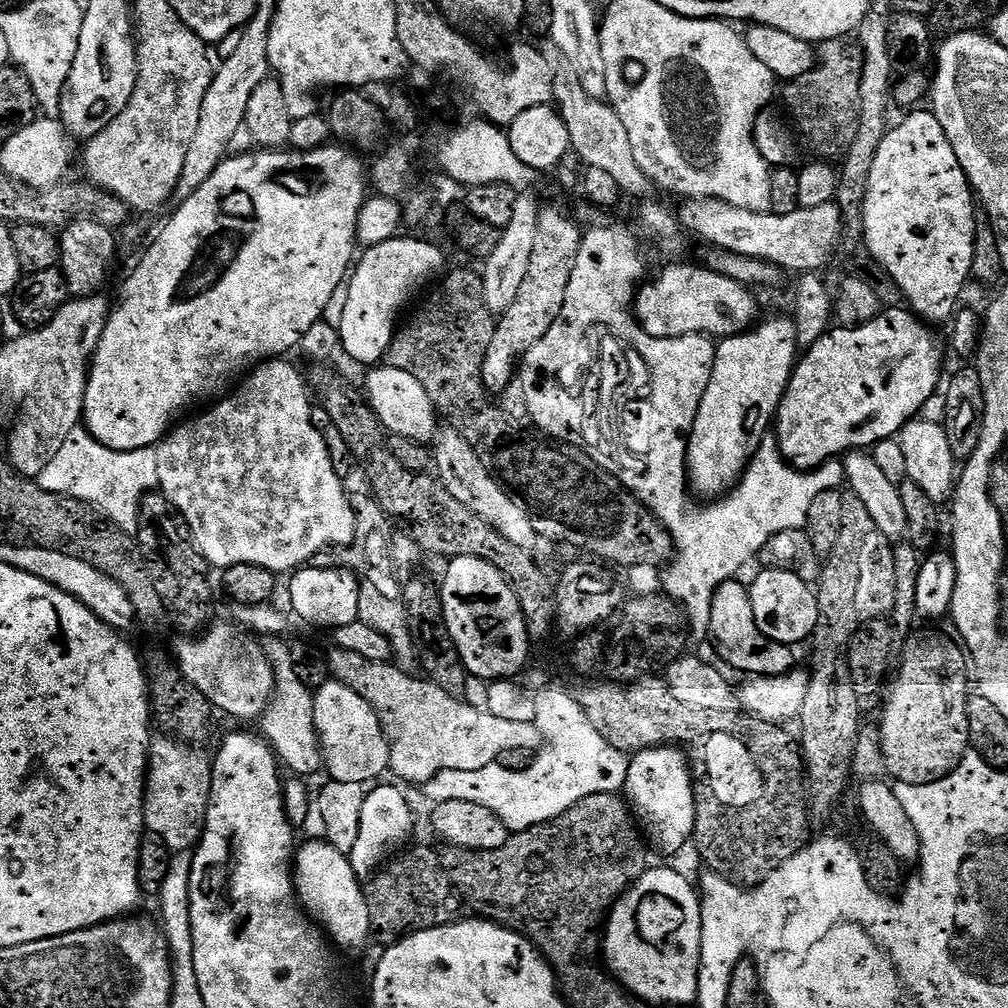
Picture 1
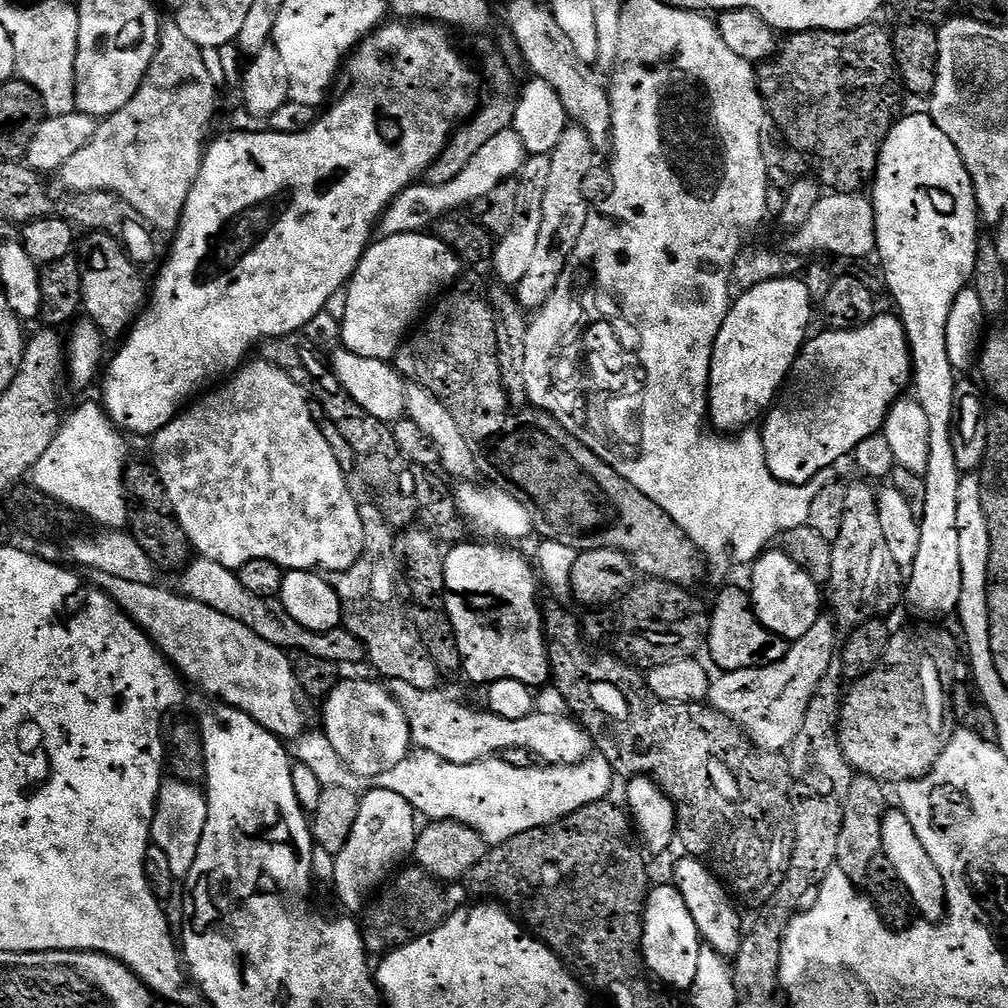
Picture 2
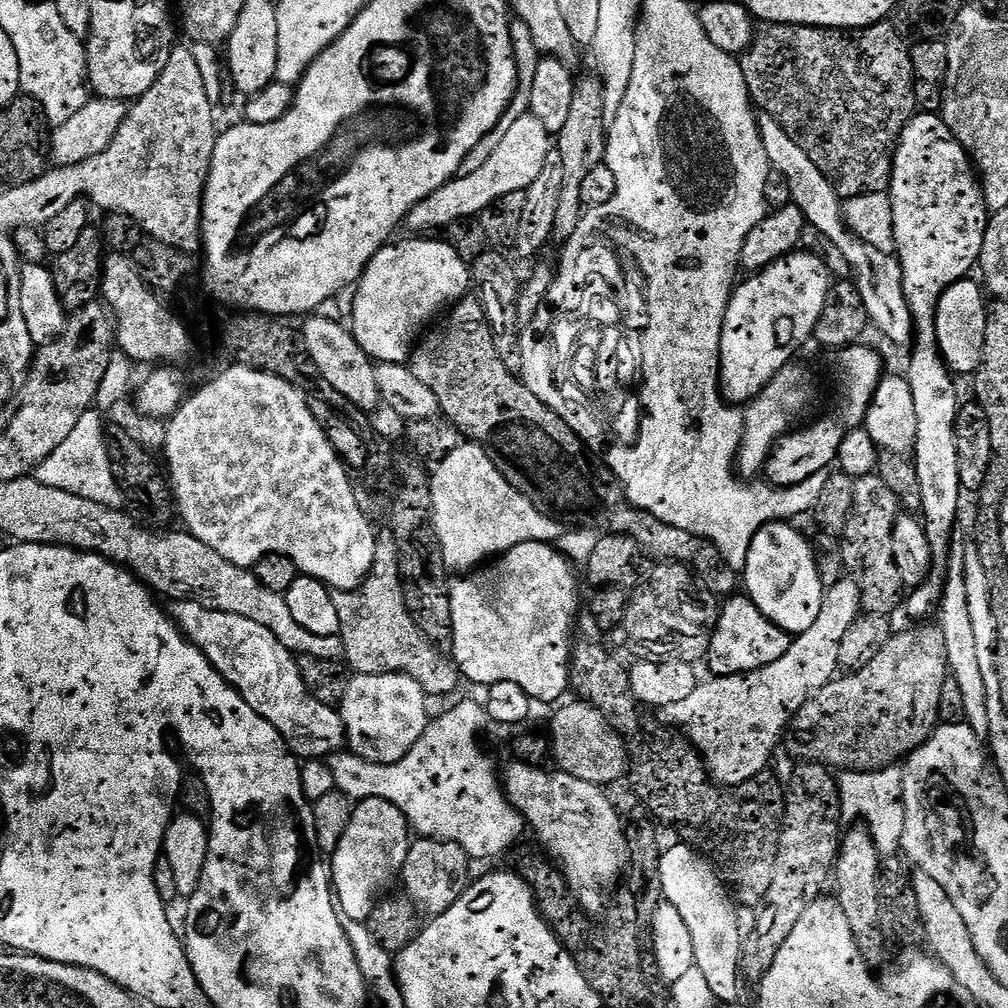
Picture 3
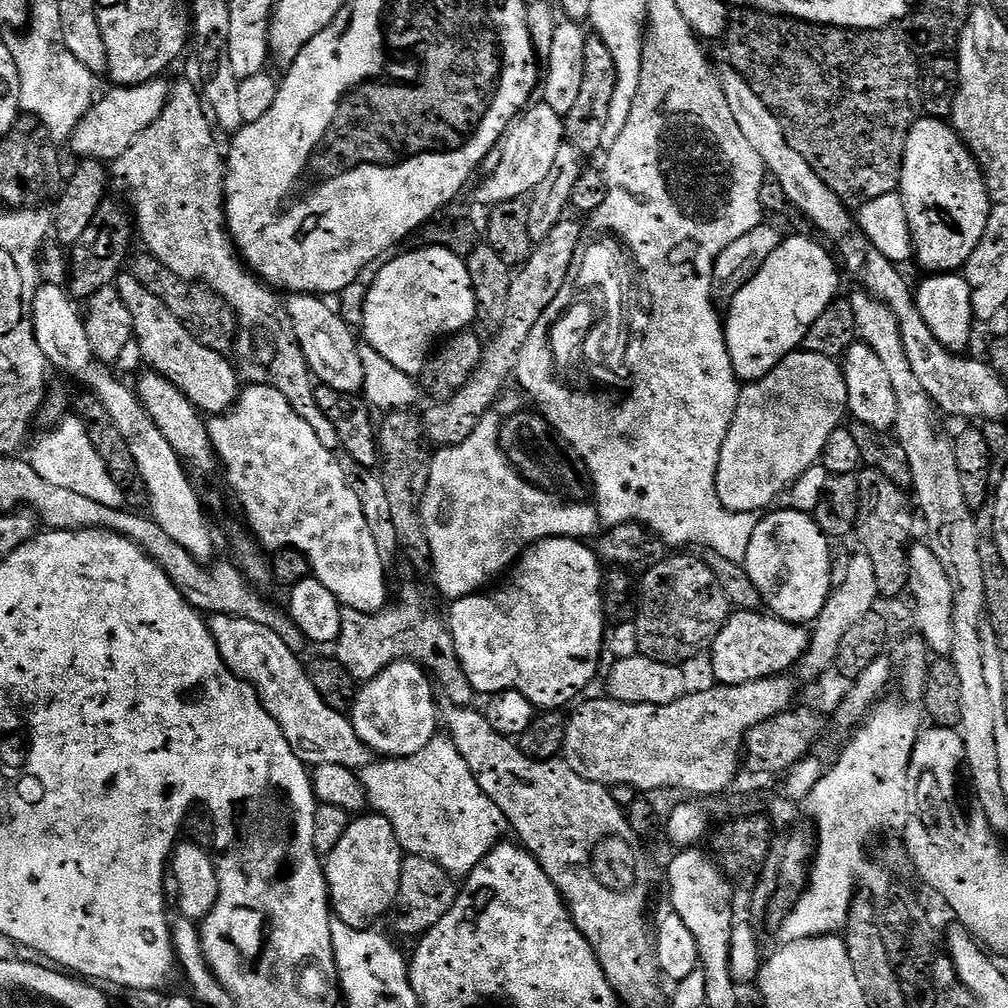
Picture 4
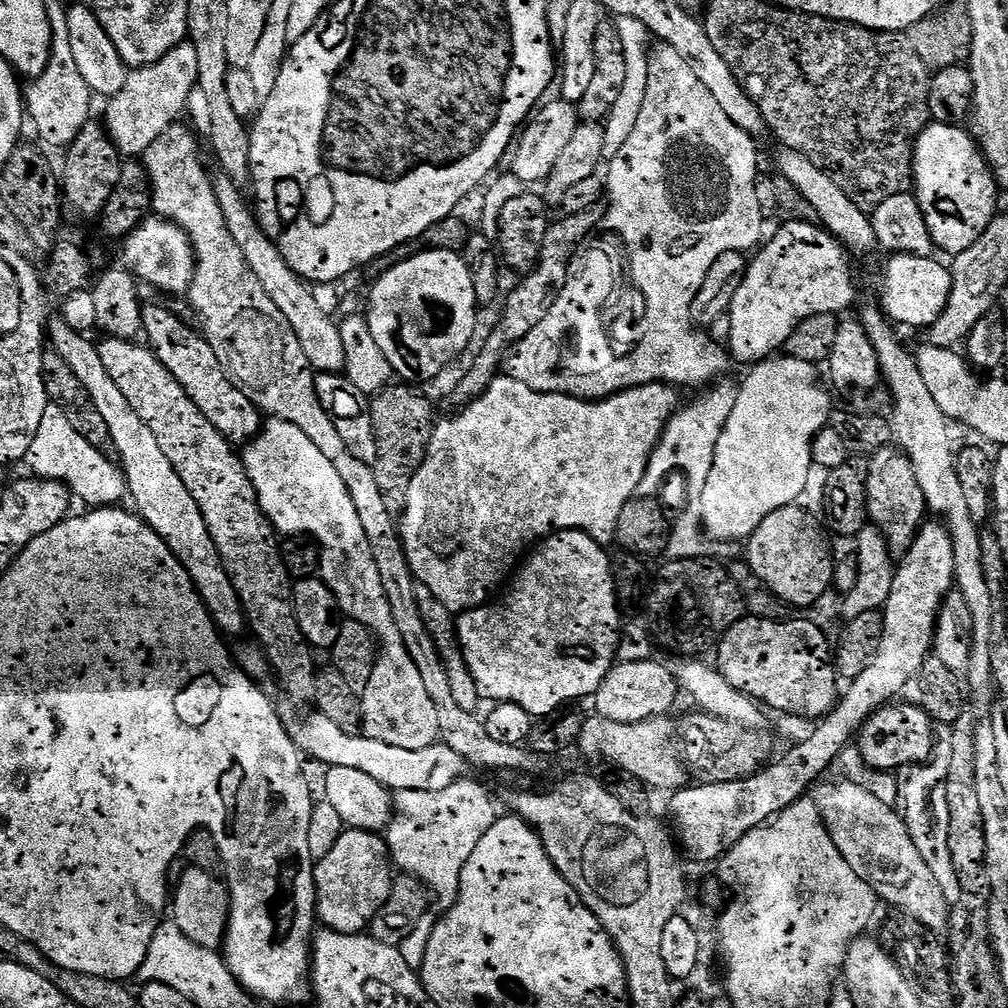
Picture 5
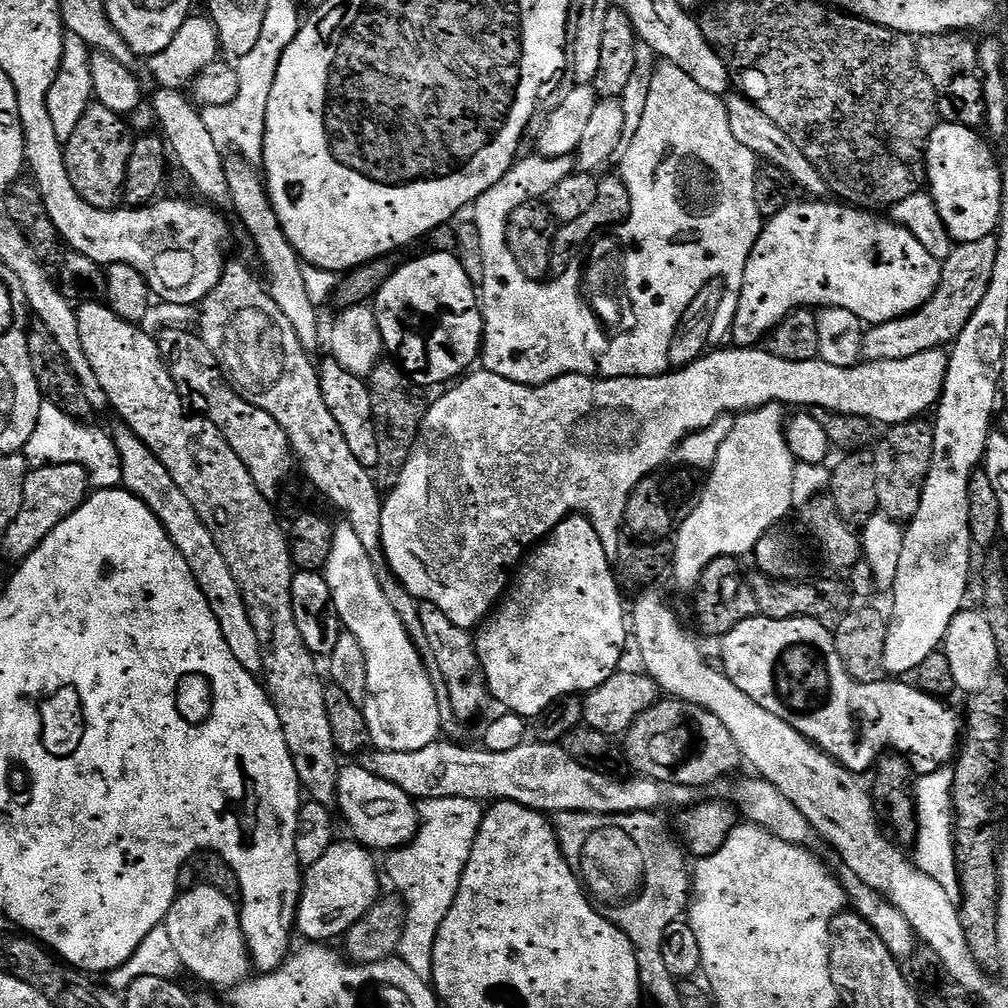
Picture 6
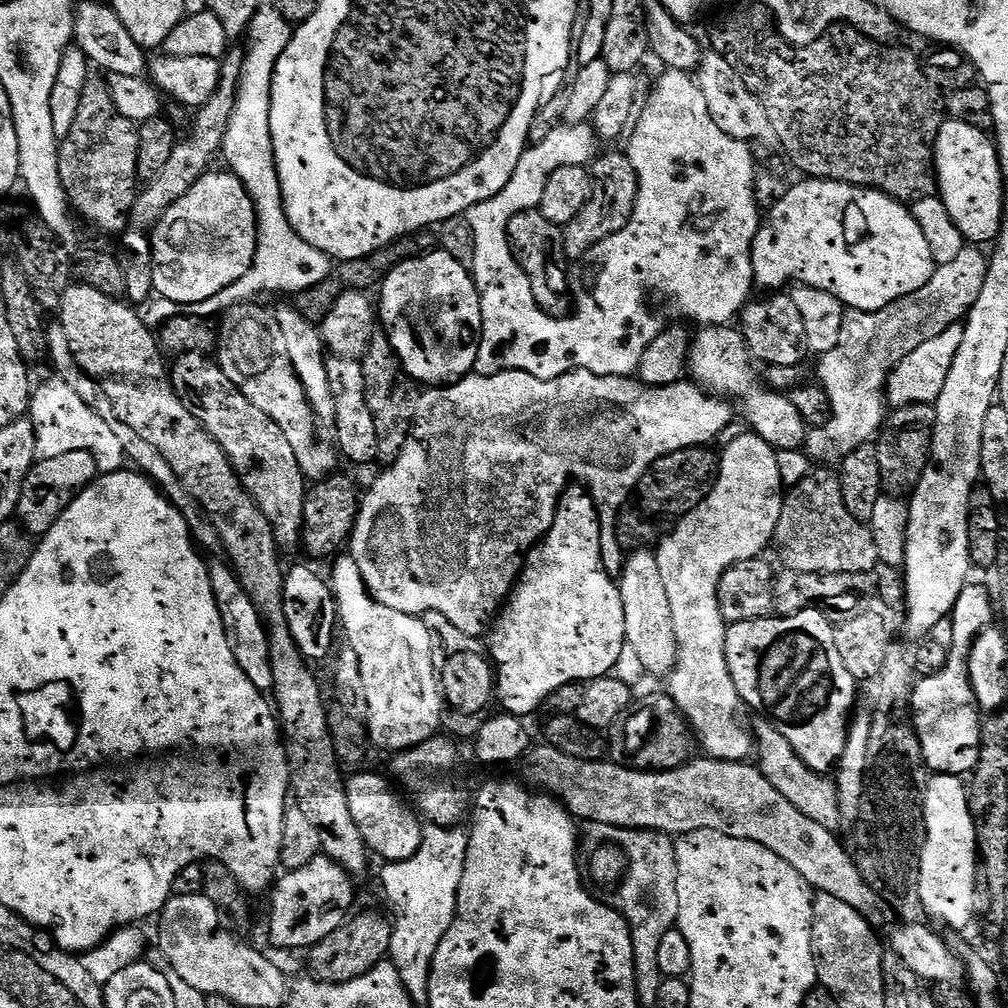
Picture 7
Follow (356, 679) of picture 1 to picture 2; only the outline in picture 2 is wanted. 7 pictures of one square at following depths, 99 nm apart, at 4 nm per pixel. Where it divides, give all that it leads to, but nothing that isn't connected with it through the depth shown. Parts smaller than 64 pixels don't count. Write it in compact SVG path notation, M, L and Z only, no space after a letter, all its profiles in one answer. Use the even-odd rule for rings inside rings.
M391 681L390 691L392 697L402 706L402 714L406 714L406 722L410 726L413 745L417 749L438 754L446 762L455 764L472 764L476 760L491 757L493 754L503 754L511 748L524 748L537 761L545 765L554 764L580 764L589 759L594 752L594 741L584 729L583 724L577 722L571 715L555 716L554 714L542 714L538 710L532 711L526 718L498 718L492 712L481 710L475 712L472 708L467 708L464 704L459 704L456 700L451 700L448 696L443 696L440 690L431 692L430 690L418 690L406 682Z

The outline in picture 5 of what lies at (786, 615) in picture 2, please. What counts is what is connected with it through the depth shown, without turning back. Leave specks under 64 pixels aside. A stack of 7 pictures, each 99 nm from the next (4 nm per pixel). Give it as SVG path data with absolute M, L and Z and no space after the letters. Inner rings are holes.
M799 503L787 504L766 517L747 537L746 559L752 572L778 594L785 606L808 608L818 603L832 584L832 548L824 537L821 521L800 507Z

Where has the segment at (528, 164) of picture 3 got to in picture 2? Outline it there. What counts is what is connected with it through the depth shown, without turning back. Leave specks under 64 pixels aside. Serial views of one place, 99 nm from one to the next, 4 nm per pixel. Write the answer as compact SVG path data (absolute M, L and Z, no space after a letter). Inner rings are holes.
M513 127L503 130L482 146L470 159L469 164L452 182L434 188L425 182L417 182L411 188L404 188L390 202L390 206L380 218L378 232L381 237L397 236L407 232L424 232L431 229L437 220L449 214L459 213L467 209L482 194L490 194L494 186L511 181L512 176L521 171L526 159L523 142Z

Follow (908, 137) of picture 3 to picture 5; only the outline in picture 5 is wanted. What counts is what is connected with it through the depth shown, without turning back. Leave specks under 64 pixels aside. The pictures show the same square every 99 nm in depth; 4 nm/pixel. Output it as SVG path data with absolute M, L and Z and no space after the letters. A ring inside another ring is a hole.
M930 122L916 139L916 156L912 160L914 177L914 195L922 206L922 214L926 218L926 226L930 226L930 236L934 238L937 249L941 253L955 254L962 250L970 250L978 238L990 226L990 222L998 215L996 208L996 192L998 185L993 178L980 147L972 139L971 131L955 124L938 124Z

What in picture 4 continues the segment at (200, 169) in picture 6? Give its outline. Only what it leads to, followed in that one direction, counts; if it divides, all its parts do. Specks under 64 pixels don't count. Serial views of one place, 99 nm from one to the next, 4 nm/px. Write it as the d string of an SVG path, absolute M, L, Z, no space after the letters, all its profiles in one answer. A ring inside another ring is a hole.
M292 294L287 297L286 307L288 316L292 319L294 334L300 344L302 354L308 363L308 369L311 370L313 377L319 383L330 386L339 392L350 392L360 394L364 391L364 375L362 374L362 358L360 357L360 344L358 336L352 333L352 328L328 305L321 297L311 294Z

